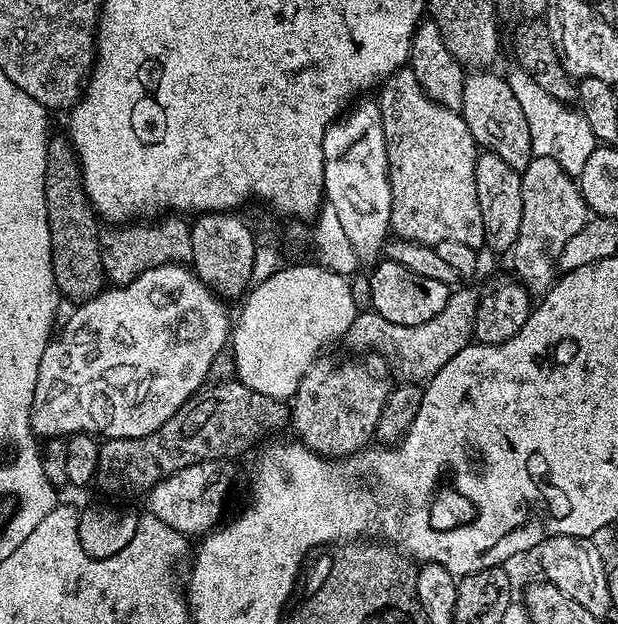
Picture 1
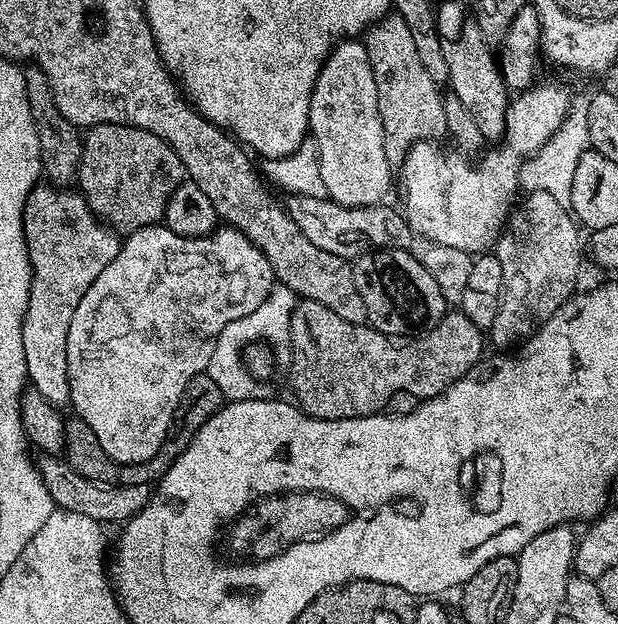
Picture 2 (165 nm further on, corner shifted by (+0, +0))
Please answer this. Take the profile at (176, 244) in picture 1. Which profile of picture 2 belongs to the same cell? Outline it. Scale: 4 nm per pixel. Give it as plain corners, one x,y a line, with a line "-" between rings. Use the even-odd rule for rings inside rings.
95,124
82,139
78,188
95,216
120,234
160,224
170,194
186,180
184,163
172,145
131,124

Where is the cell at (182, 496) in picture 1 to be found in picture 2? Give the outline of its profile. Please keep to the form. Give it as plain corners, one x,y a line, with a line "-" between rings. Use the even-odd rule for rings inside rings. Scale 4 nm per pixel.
41,455
38,460
38,467
46,490
50,490
53,505
74,514
86,514
86,518
94,518
101,522
107,522
107,520
126,522
131,516
141,512
150,502
150,488
147,484
101,486
94,483
90,478
82,478
82,474
75,472
67,462
61,462
54,456

